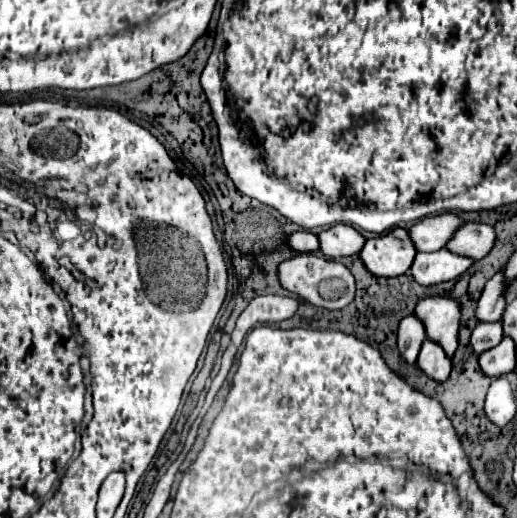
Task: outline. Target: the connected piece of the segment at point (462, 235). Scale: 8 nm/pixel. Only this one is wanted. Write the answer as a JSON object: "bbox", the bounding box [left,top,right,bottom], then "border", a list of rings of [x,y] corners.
{"bbox":[446,223,496,261],"border":[[[464,223],[450,237],[450,241],[446,243],[446,249],[450,249],[450,253],[478,261],[492,249],[494,241],[496,241],[496,233],[490,225]]]}

